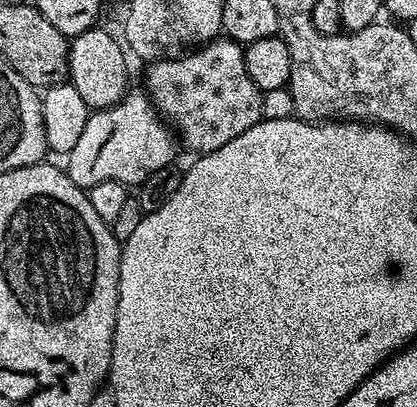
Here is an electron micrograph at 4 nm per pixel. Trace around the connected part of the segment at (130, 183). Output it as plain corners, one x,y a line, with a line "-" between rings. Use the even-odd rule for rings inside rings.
131,91
113,107
96,109
88,116
85,131
81,131
81,139
77,139
77,147
73,147
73,151
66,154
65,171
69,179
73,179
73,183
77,183
86,190
92,189
97,183
106,181
116,181
128,187
138,187
149,175
153,175
153,171
161,171
176,160
174,158
175,145
177,149
177,141
168,122
159,116
159,111
155,108
151,98
146,92

